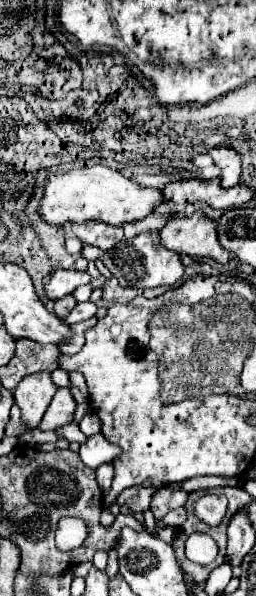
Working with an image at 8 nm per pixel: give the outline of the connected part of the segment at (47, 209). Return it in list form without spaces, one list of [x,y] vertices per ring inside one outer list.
[[[91,166],[65,174],[49,174],[41,214],[51,224],[81,224],[87,220],[101,220],[113,226],[121,226],[125,222],[137,222],[149,216],[157,204],[161,204],[159,188],[145,188],[115,168]]]

